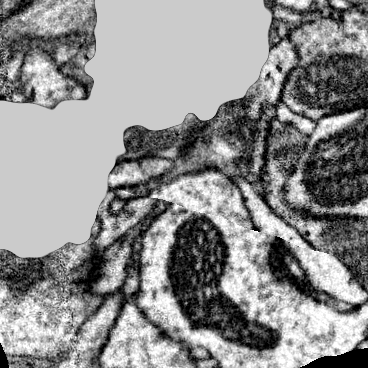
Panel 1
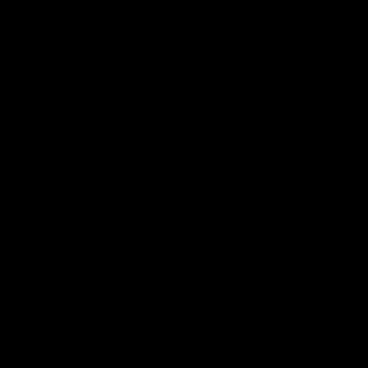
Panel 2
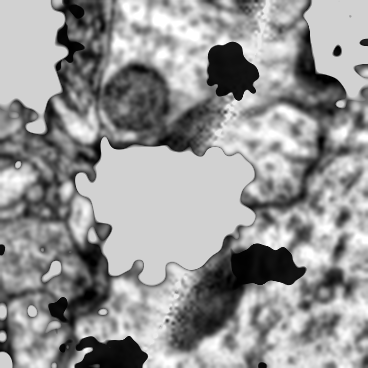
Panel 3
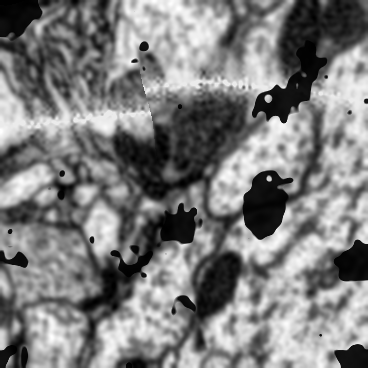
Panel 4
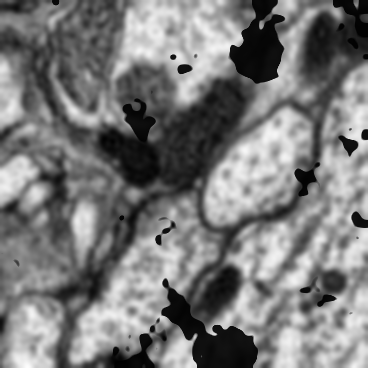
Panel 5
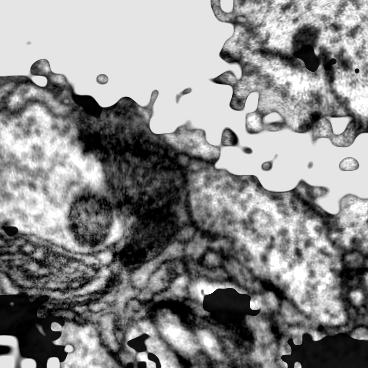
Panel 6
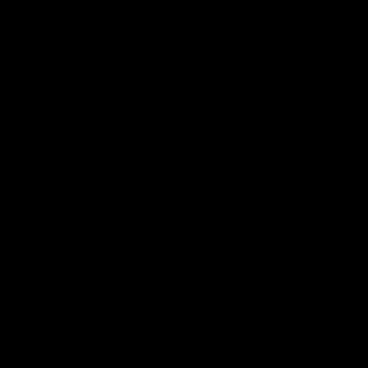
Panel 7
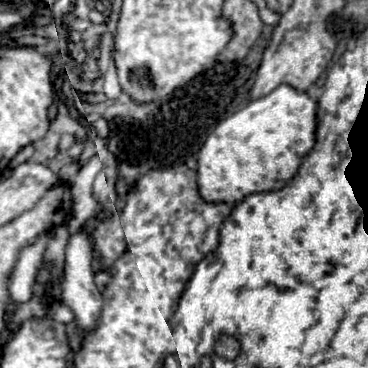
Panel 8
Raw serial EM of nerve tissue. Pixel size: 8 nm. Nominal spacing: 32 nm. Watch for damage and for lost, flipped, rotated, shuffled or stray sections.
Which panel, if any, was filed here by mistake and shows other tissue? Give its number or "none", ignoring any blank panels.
1

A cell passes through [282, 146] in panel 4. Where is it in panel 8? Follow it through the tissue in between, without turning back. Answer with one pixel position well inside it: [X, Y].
[254, 151]

